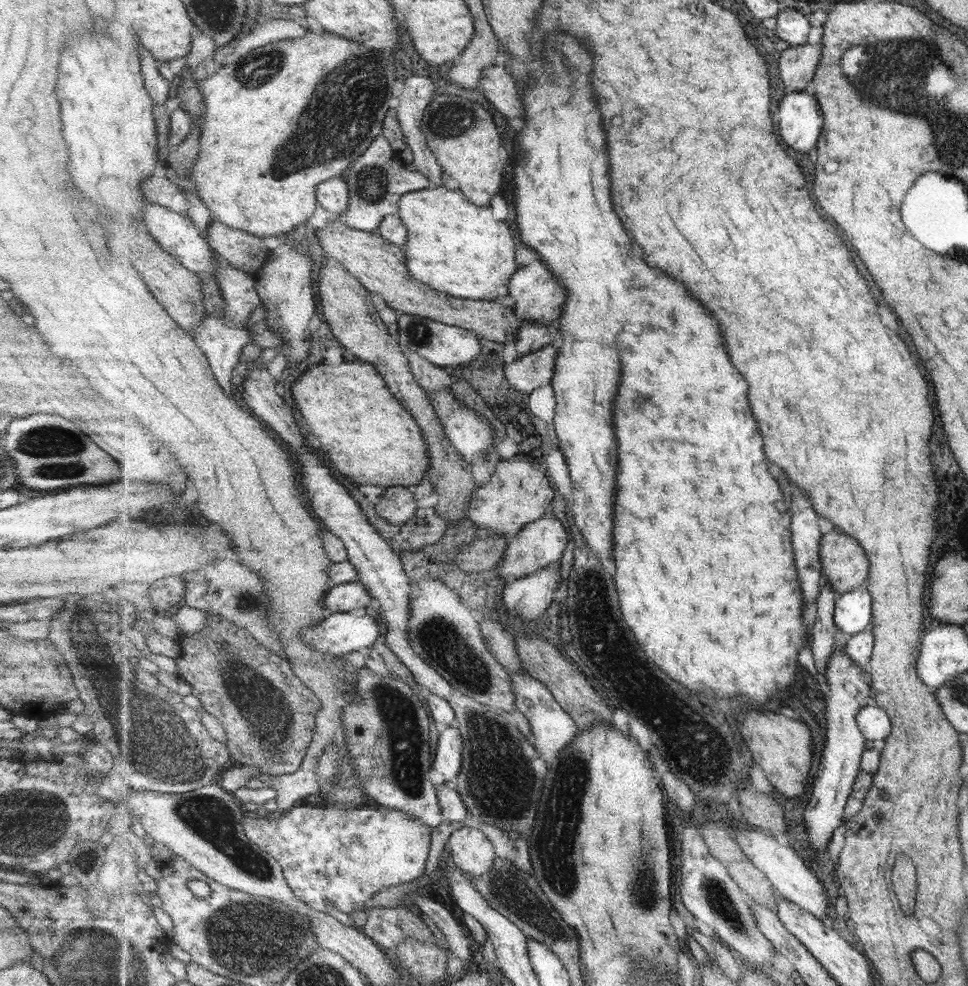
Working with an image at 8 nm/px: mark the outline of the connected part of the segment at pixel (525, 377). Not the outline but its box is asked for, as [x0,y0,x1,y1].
[504,344,558,395]

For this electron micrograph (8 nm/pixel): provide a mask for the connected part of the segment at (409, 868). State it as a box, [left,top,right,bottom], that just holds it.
[242,804,433,915]

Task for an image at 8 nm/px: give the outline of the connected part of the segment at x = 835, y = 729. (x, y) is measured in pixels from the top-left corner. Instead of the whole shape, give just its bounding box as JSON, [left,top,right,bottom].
[805,635,874,852]

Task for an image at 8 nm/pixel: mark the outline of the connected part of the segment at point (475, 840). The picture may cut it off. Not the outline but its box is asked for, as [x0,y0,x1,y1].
[445,825,499,876]

